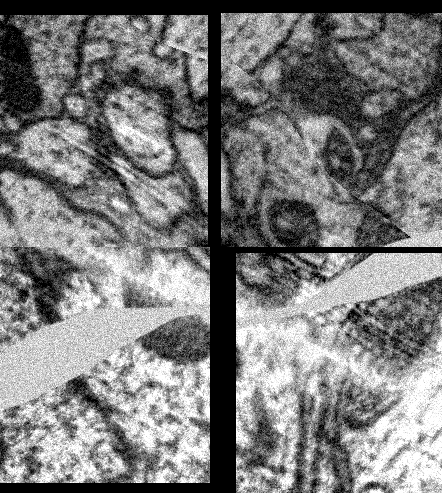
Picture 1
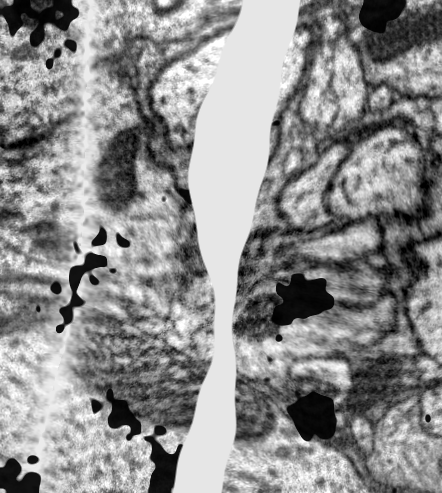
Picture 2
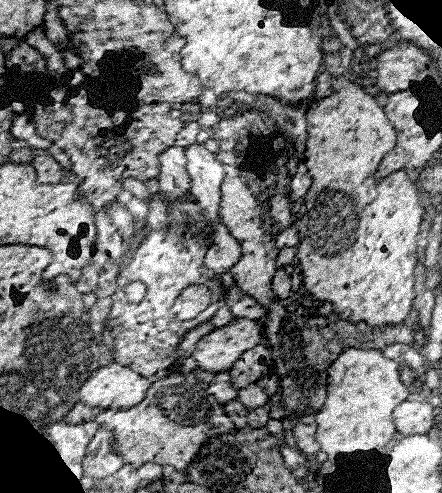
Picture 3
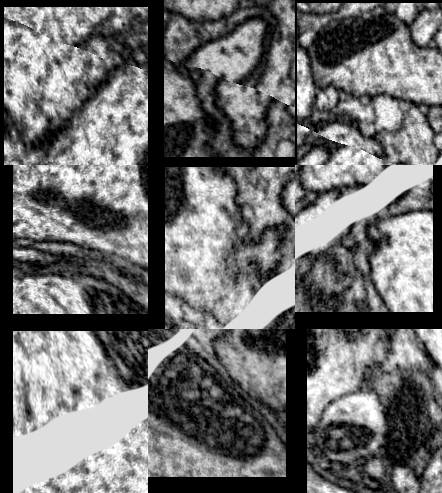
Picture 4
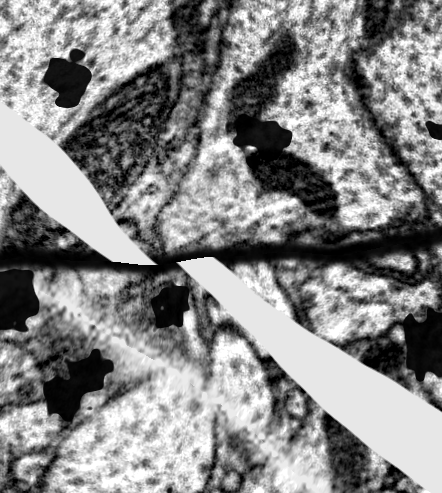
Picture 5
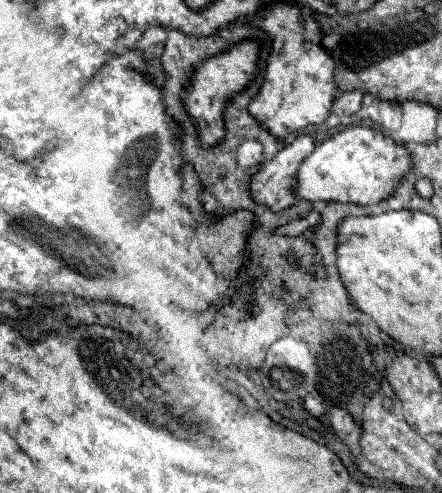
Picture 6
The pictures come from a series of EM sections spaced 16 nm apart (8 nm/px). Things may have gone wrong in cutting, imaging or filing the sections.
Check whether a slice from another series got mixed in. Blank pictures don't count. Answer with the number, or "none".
3

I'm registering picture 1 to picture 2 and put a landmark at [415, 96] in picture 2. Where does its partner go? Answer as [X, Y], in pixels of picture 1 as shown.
[76, 73]

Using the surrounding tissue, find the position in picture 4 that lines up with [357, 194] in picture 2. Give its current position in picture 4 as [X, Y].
[324, 171]

